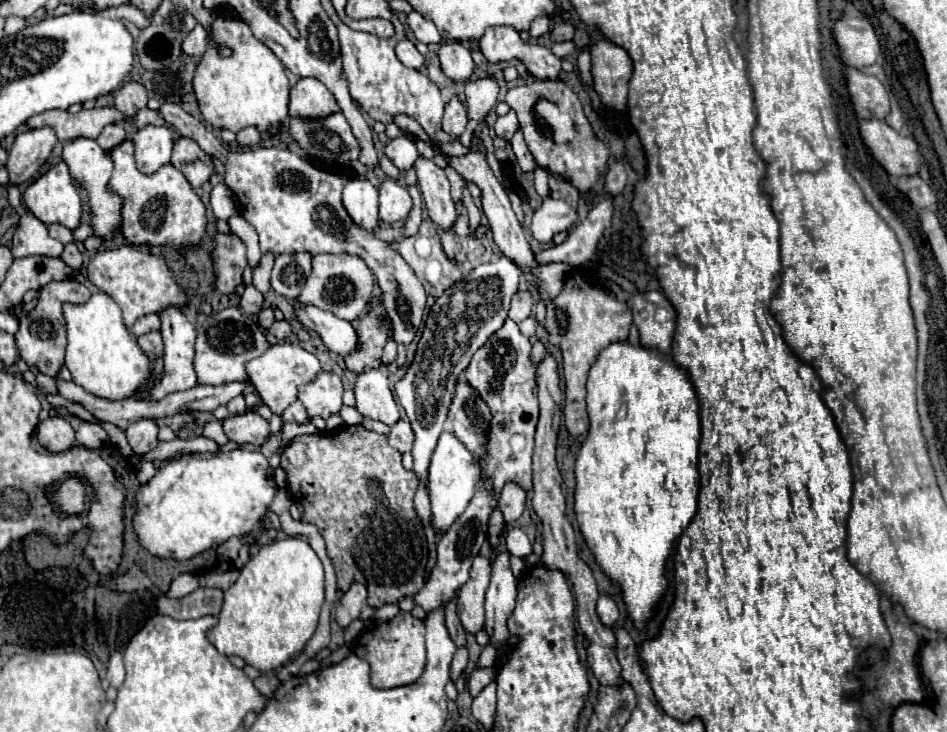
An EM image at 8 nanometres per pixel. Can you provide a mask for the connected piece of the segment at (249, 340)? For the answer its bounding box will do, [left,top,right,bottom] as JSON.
[195,308,271,386]

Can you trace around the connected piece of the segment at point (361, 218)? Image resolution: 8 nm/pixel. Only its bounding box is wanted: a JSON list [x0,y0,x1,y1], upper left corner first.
[343,180,379,230]

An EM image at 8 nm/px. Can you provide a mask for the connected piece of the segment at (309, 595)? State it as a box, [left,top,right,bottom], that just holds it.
[209,538,325,672]

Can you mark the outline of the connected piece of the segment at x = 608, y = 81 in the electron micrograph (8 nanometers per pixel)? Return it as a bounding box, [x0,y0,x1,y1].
[589,40,633,110]

